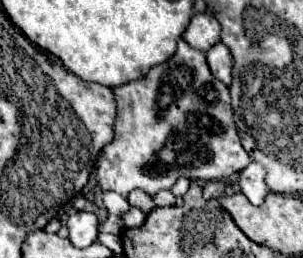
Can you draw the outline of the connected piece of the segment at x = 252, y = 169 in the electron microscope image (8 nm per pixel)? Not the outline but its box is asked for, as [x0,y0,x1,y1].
[239,163,269,205]

